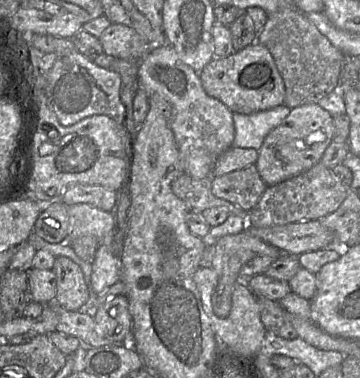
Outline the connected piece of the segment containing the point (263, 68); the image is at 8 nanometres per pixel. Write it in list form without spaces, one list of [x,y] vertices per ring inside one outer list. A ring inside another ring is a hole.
[[[254,42],[223,58],[214,57],[199,72],[204,91],[229,108],[232,113],[252,114],[284,105],[285,87],[269,50]]]

